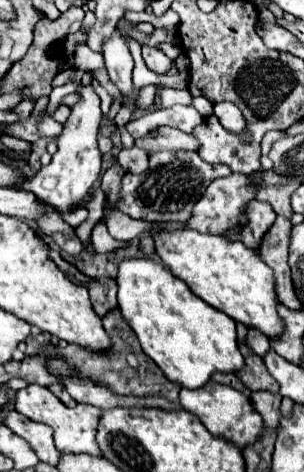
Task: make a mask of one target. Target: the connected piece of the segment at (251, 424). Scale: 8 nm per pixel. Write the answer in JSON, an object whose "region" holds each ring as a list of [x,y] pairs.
{"region":[[[210,383],[208,387],[200,387],[200,391],[182,389],[180,391],[180,405],[184,409],[192,411],[212,435],[234,443],[238,449],[244,449],[244,447],[256,443],[262,437],[264,423],[262,423],[260,413],[252,407],[248,397],[244,397],[240,391],[236,391],[228,385]]]}

